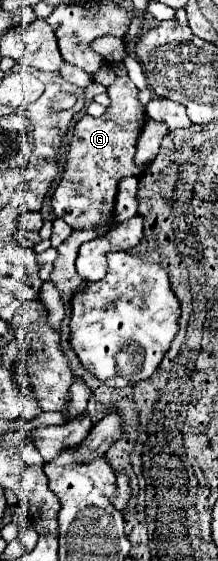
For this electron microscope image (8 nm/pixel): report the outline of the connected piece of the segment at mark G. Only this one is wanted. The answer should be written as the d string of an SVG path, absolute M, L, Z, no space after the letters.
M128 75L116 77L108 87L108 97L112 103L102 117L84 115L76 121L68 155L64 159L64 175L52 195L54 215L64 219L72 229L108 227L114 219L120 179L142 173L134 163L136 141L146 123L146 111L138 101L138 89Z

